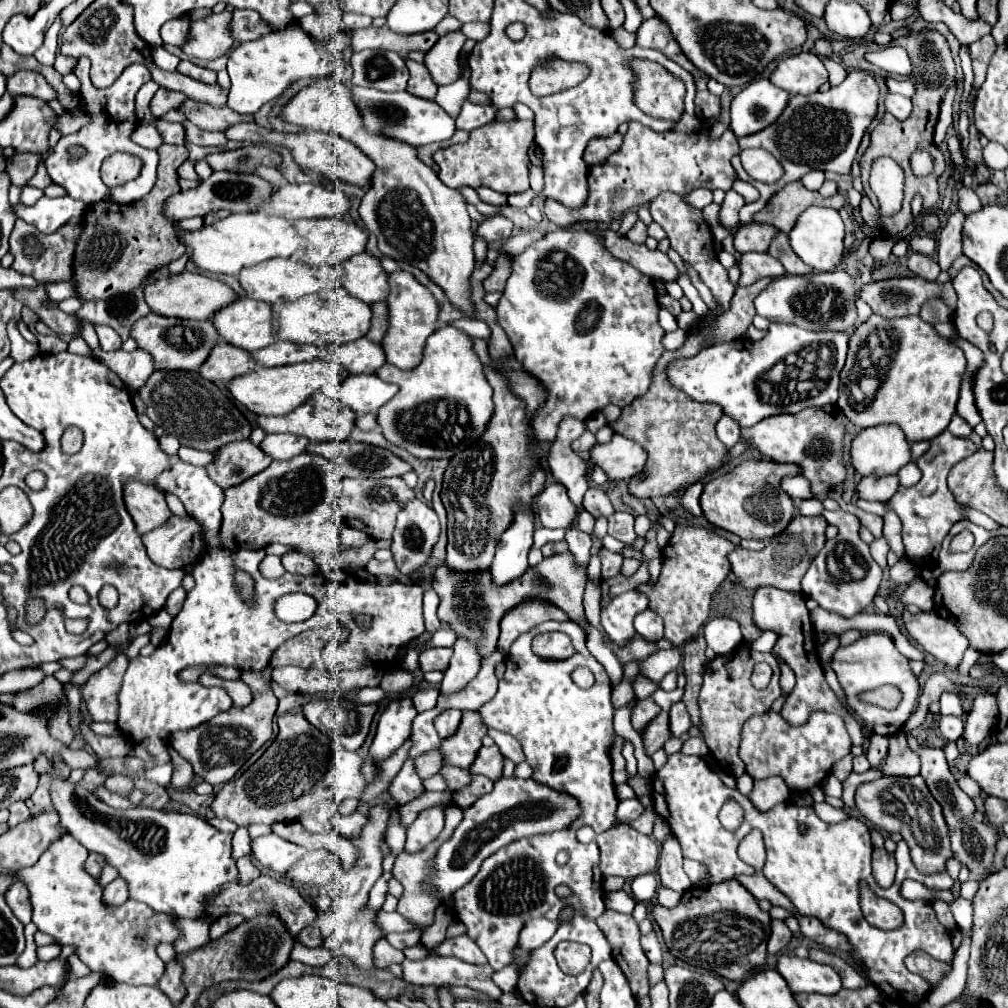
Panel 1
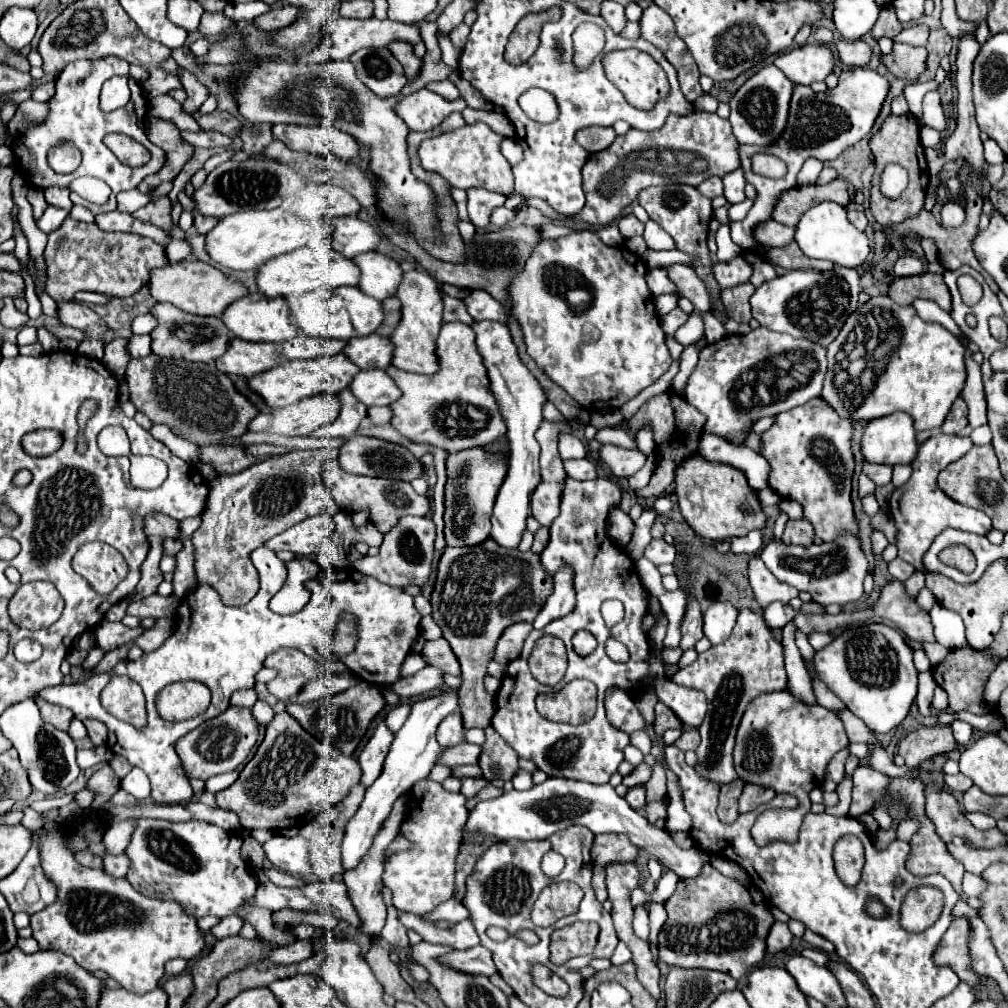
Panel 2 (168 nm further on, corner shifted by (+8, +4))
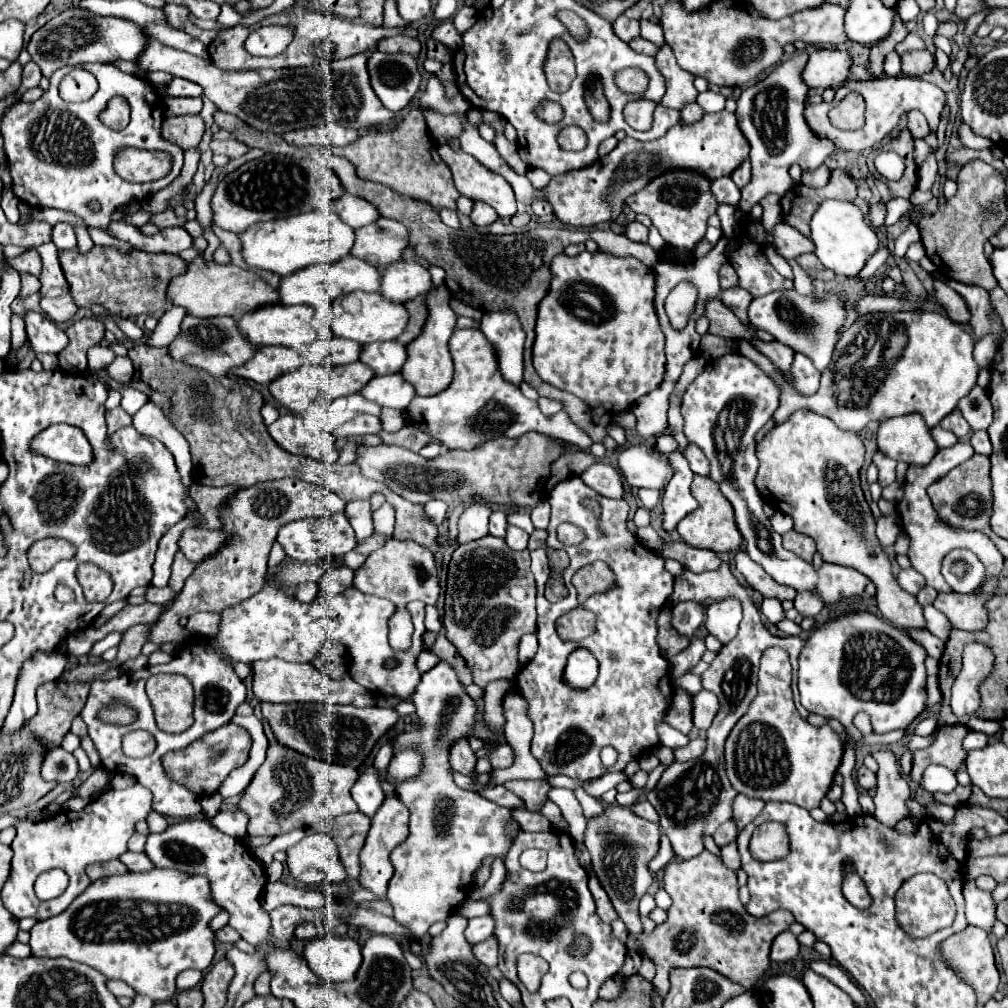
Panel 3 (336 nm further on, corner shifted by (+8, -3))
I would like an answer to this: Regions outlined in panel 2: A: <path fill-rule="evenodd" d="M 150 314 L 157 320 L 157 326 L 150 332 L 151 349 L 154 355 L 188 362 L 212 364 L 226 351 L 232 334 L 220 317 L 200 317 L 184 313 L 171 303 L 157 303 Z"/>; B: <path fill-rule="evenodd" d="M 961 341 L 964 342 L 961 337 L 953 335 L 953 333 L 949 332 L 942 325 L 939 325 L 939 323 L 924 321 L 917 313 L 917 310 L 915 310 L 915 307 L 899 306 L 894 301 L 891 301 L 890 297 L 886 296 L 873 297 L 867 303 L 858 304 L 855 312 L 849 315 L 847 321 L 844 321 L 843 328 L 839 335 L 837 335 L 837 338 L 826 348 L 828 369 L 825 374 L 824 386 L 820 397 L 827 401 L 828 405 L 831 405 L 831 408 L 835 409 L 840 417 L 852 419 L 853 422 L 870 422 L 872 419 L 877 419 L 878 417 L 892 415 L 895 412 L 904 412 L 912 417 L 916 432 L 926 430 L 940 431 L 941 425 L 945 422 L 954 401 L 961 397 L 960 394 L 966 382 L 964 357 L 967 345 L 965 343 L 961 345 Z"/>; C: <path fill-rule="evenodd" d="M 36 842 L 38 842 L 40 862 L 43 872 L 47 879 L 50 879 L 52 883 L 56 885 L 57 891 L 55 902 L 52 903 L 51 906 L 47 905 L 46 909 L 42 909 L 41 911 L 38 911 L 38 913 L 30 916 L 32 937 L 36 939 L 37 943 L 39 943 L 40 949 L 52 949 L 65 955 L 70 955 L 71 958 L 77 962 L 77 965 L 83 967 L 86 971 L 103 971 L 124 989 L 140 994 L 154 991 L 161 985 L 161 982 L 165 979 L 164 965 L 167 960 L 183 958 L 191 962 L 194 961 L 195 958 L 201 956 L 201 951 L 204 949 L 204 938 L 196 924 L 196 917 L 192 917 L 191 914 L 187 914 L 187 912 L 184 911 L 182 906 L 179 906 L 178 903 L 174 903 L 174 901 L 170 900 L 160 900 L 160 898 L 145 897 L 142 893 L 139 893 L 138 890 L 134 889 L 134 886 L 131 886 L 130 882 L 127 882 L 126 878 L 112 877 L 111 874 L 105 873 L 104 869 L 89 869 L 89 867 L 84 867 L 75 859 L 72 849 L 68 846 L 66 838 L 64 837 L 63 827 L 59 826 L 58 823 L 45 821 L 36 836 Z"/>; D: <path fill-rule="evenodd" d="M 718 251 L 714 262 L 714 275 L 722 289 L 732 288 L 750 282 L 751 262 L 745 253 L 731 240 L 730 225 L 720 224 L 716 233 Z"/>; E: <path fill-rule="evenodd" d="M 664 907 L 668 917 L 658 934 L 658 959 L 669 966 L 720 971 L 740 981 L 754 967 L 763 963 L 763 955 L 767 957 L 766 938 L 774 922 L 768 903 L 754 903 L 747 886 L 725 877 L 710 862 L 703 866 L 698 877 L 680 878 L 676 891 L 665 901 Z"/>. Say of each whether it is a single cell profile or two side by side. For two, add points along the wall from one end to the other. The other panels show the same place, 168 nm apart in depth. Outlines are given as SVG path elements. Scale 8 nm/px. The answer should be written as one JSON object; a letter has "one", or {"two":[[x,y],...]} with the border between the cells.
{"A":"one","B":"one","C":"one","D":{"two":[[743,253],[726,261],[715,261]]},"E":"one"}

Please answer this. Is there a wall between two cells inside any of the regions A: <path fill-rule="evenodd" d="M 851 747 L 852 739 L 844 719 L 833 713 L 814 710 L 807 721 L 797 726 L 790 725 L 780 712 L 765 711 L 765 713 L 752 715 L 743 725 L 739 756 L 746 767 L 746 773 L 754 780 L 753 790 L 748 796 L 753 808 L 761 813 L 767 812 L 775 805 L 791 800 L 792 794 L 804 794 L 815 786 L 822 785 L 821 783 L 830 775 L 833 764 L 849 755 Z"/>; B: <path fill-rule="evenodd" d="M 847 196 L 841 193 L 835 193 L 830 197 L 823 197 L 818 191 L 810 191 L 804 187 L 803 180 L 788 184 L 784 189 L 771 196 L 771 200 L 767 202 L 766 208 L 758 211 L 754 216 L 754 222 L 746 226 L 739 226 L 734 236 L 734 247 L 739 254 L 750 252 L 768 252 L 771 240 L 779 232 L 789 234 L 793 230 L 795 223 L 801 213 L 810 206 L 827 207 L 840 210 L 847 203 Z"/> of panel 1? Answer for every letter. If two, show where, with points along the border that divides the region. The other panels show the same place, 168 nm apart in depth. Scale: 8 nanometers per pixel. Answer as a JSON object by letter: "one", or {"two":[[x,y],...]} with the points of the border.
{"A":{"two":[[754,780],[777,775],[784,781],[792,793]]},"B":{"two":[[754,222],[770,223],[780,231]]}}

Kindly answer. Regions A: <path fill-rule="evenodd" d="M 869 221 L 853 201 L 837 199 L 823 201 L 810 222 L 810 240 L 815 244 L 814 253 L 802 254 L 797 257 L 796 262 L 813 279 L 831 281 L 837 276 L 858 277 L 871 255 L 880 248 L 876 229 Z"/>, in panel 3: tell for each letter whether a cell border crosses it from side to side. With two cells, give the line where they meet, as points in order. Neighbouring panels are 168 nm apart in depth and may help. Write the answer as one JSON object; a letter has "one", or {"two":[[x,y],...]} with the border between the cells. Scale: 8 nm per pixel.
{"A":{"two":[[814,253],[819,262],[829,268],[836,276]]}}

